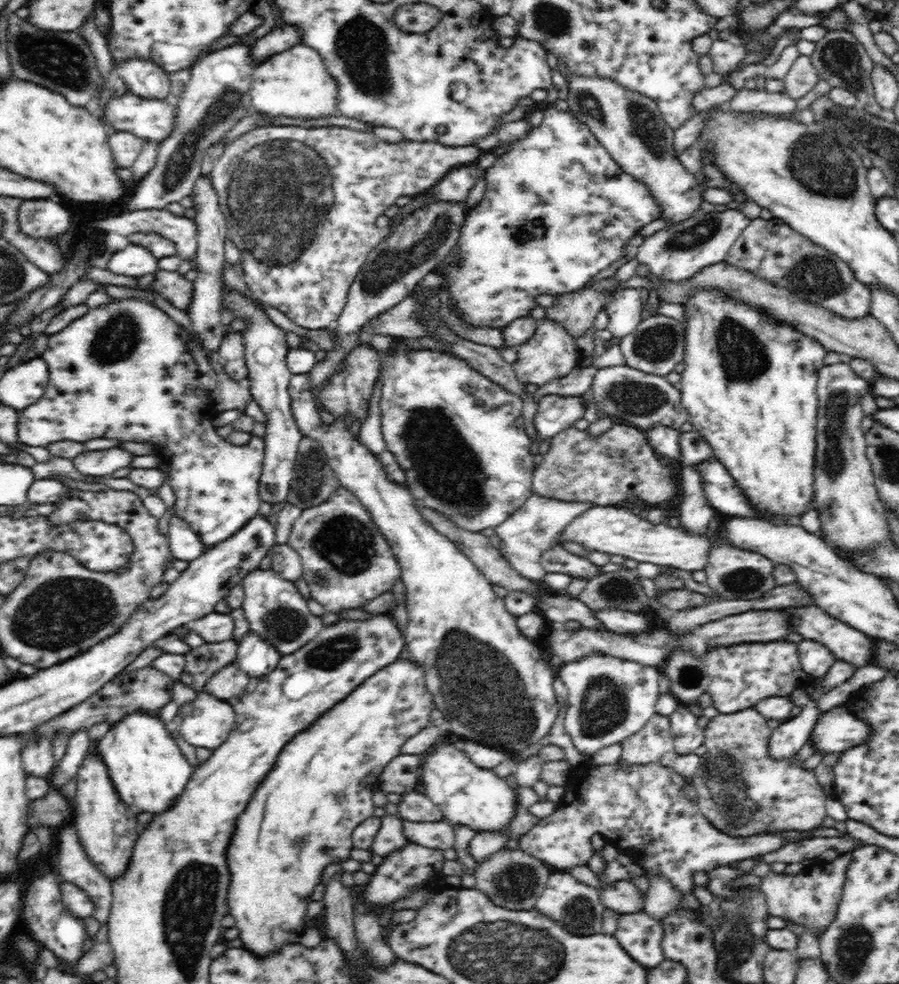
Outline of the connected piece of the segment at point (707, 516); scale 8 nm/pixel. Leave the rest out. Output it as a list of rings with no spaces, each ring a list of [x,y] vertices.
[[[681,465],[678,470],[680,479],[680,526],[688,533],[704,534],[716,511],[710,505],[697,465]]]

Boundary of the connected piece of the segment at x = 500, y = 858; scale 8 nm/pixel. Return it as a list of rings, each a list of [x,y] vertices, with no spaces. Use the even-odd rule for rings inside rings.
[[[501,848],[498,852],[491,854],[477,863],[470,872],[476,878],[475,887],[483,892],[494,904],[502,908],[532,910],[536,901],[540,898],[541,892],[546,888],[546,880],[550,878],[553,869],[546,867],[546,864],[535,856],[520,850]]]

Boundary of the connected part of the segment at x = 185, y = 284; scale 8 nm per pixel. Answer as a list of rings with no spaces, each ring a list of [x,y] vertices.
[[[157,269],[154,273],[153,288],[159,292],[174,308],[186,311],[192,302],[193,284],[178,271],[170,272]]]

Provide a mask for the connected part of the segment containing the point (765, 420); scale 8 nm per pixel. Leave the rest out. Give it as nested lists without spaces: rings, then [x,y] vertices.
[[[700,288],[694,290],[692,298],[682,304],[685,309],[687,321],[684,323],[684,340],[686,348],[684,348],[684,366],[682,372],[682,384],[680,384],[680,396],[682,405],[688,411],[689,423],[693,425],[693,430],[698,431],[702,438],[712,447],[714,456],[718,459],[732,474],[732,479],[736,481],[742,493],[748,499],[748,503],[762,513],[764,519],[776,525],[796,525],[800,518],[808,513],[808,507],[813,505],[815,498],[814,487],[814,467],[816,452],[816,423],[818,422],[818,403],[817,399],[817,380],[819,370],[826,364],[824,362],[827,350],[813,338],[802,334],[793,326],[788,326],[783,322],[777,322],[770,318],[767,314],[761,312],[757,308],[753,308],[751,304],[745,302],[736,302],[733,298],[723,294],[717,288]]]

